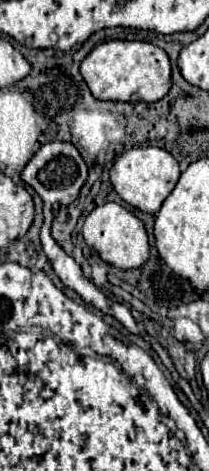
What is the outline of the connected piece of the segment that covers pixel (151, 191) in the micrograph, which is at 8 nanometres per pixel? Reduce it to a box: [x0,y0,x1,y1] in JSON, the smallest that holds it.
[111,147,179,213]

